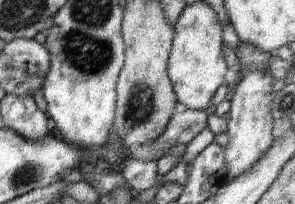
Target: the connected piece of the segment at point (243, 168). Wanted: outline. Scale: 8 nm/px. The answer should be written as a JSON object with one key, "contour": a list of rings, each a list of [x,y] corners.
{"contour":[[[240,42],[237,50],[237,74],[239,80],[235,84],[233,96],[229,100],[229,111],[226,114],[225,133],[228,141],[223,149],[223,160],[227,168],[228,180],[237,178],[239,174],[247,172],[273,142],[271,128],[273,125],[273,105],[271,104],[273,78],[267,72],[267,60],[270,54],[257,50],[245,42]]]}

